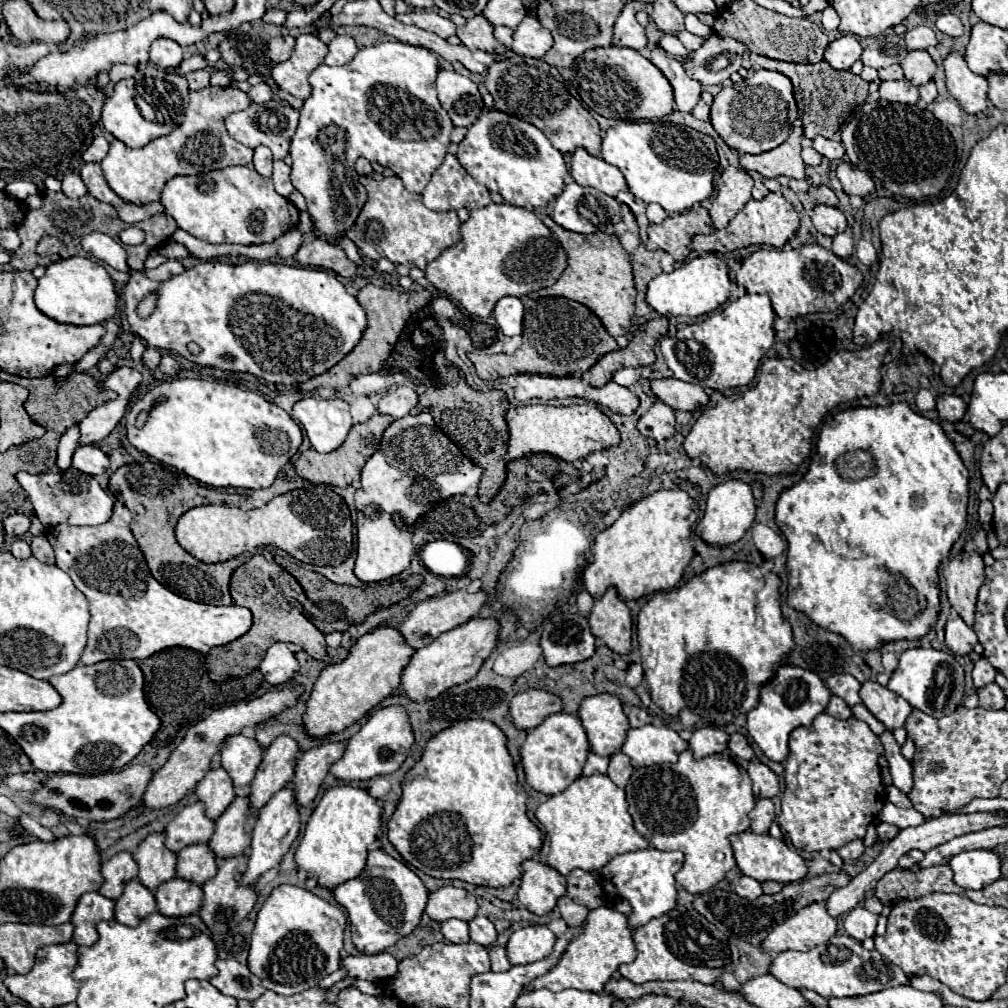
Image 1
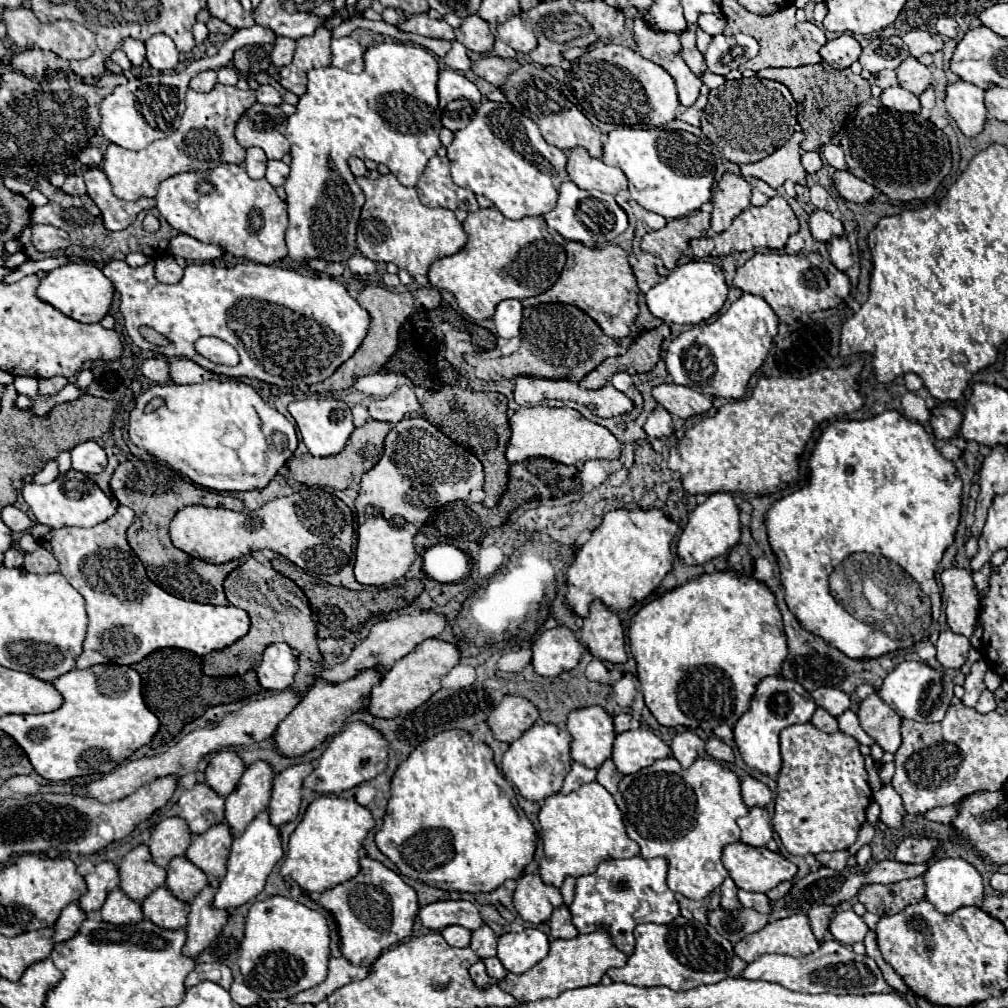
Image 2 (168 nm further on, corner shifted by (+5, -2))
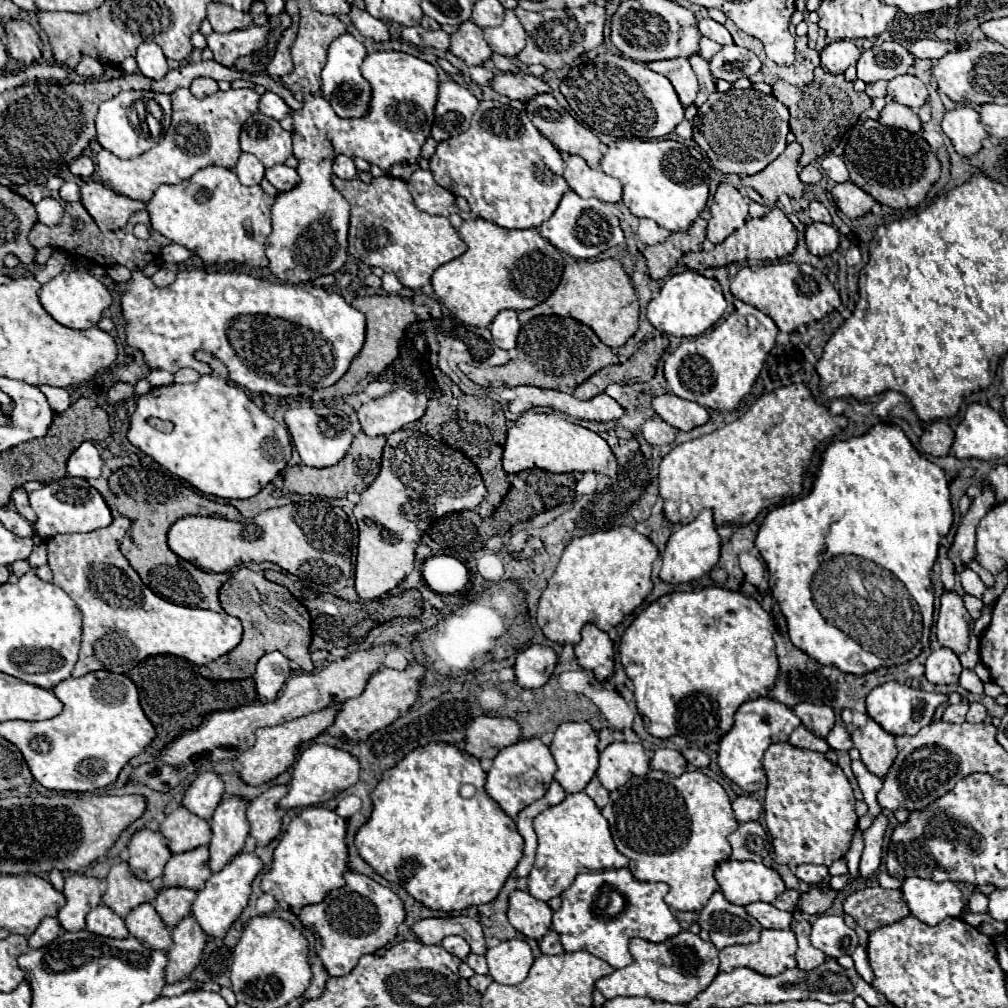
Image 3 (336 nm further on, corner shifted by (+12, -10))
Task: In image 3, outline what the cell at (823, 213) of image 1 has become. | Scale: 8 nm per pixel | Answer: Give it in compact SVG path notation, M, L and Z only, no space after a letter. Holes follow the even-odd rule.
M812 222L806 228L806 244L814 256L828 256L838 248L838 230L830 224Z

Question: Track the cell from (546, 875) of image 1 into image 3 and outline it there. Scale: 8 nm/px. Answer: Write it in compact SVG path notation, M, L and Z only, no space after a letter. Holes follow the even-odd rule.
M514 890L508 906L510 924L532 940L542 940L552 924L552 910L546 902L532 898L528 892Z

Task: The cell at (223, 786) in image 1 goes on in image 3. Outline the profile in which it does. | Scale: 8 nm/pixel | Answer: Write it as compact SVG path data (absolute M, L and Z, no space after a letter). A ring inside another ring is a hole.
M176 808L160 824L160 834L168 840L170 852L180 854L210 844L212 830L208 820L200 820L198 816L192 816L192 812L188 812L186 808Z

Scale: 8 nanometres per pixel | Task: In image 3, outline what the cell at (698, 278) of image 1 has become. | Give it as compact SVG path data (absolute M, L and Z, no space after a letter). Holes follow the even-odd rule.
M686 270L682 274L670 276L664 282L660 294L650 300L648 320L654 328L658 328L664 334L678 336L678 338L692 338L712 328L722 318L724 310L726 310L726 300L724 300L720 284L698 272Z

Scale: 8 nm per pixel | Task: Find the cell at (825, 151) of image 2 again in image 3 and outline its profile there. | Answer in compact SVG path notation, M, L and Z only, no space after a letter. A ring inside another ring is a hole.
M832 152L822 158L822 170L834 182L848 182L850 180L846 164L836 154L832 154Z

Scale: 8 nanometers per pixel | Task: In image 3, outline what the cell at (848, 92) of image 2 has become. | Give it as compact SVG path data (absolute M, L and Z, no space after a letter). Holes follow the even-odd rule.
M820 66L816 68L814 84L810 84L808 88L796 88L784 80L778 80L772 88L774 88L776 100L780 100L790 110L790 130L804 148L804 154L800 160L802 166L834 150L842 136L840 126L842 126L842 132L852 128L858 122L860 114L872 106L870 96L866 92L854 92L852 82L848 82L844 74L836 76L822 70Z

